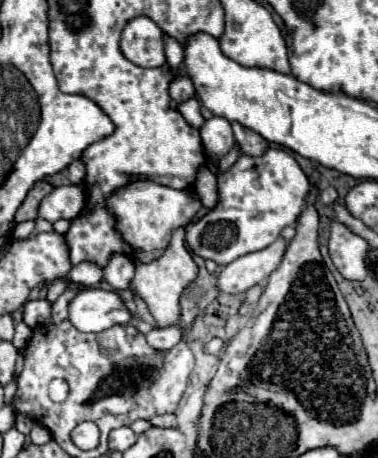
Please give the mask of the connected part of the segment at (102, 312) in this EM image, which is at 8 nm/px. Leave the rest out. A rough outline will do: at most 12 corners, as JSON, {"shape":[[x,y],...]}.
{"shape":[[82,289],[70,303],[78,331],[106,331],[134,315],[120,293]]}

